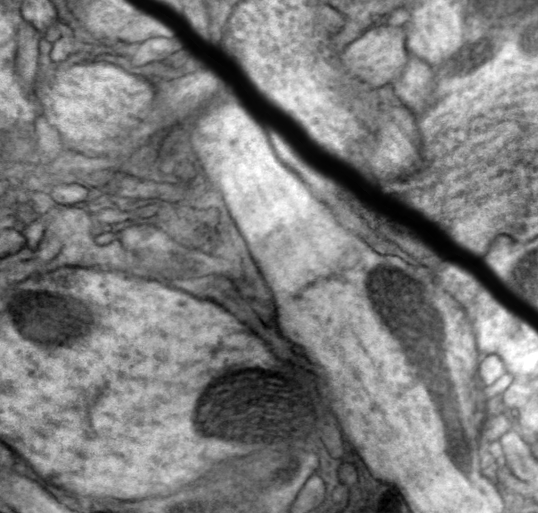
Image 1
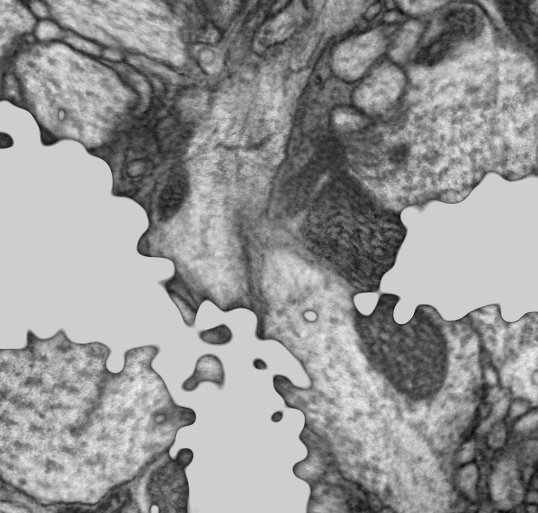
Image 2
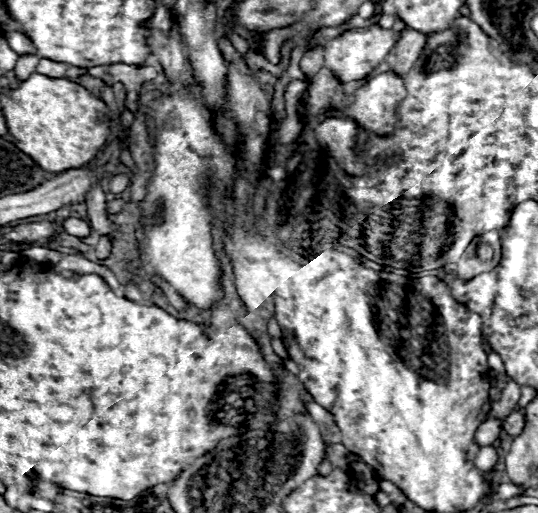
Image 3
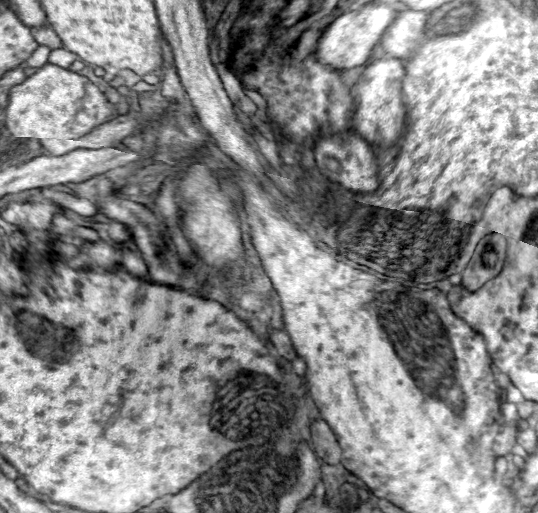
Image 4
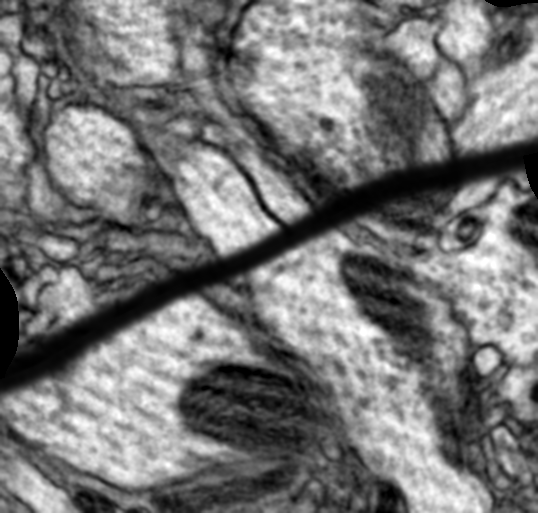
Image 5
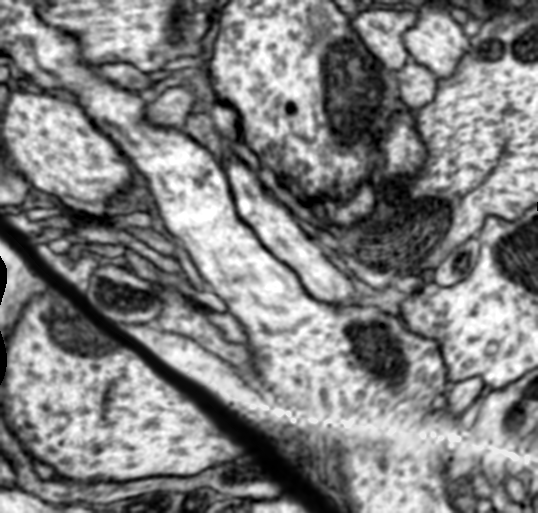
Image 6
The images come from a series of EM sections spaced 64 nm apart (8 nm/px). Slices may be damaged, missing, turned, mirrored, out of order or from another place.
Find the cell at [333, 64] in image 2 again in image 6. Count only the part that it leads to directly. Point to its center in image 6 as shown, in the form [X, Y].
[380, 31]

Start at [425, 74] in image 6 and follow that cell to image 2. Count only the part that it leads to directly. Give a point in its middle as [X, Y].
[408, 36]

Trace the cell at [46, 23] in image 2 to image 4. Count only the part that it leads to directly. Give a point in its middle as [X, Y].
[39, 58]

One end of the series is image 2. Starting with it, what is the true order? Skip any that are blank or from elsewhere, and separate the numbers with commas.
2, 3, 4, 1, 5, 6

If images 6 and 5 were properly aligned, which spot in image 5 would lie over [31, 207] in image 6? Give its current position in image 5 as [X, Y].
[66, 224]

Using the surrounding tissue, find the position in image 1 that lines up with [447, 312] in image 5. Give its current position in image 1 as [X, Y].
[458, 321]

